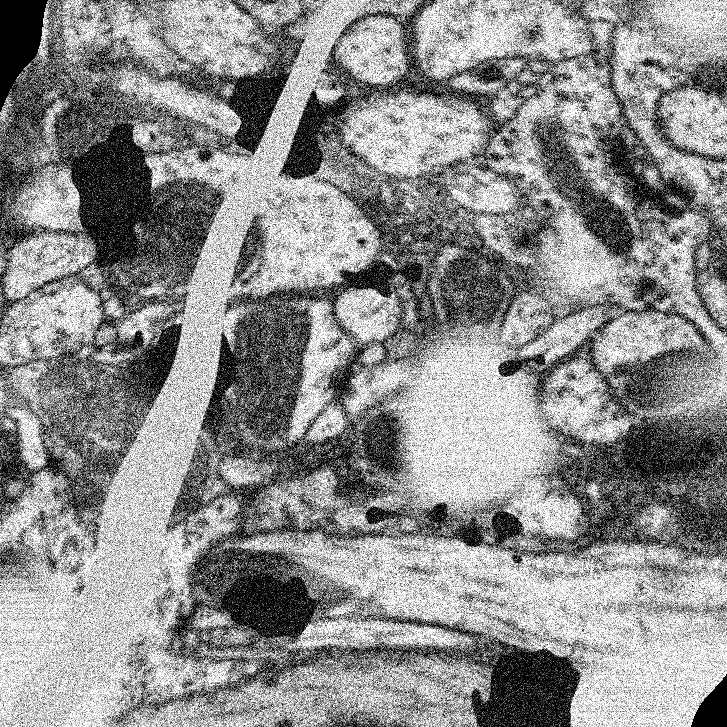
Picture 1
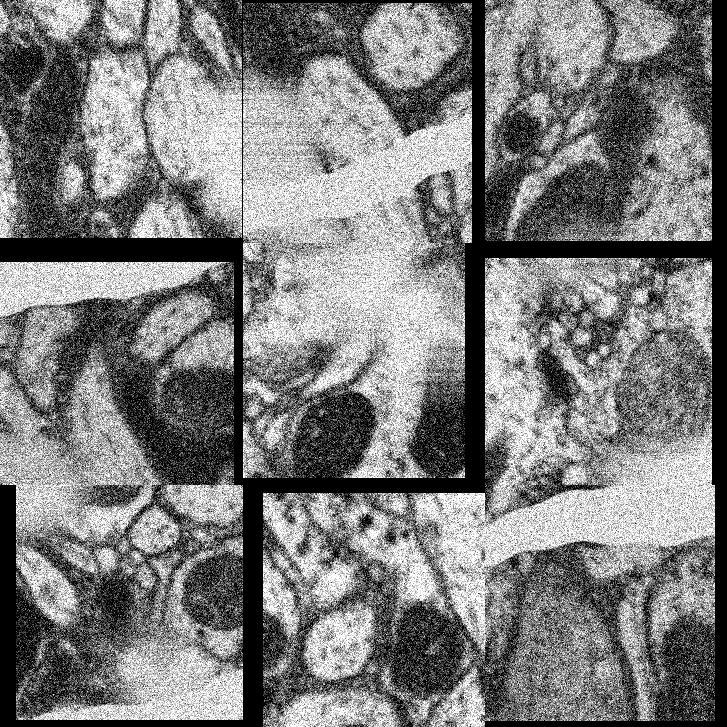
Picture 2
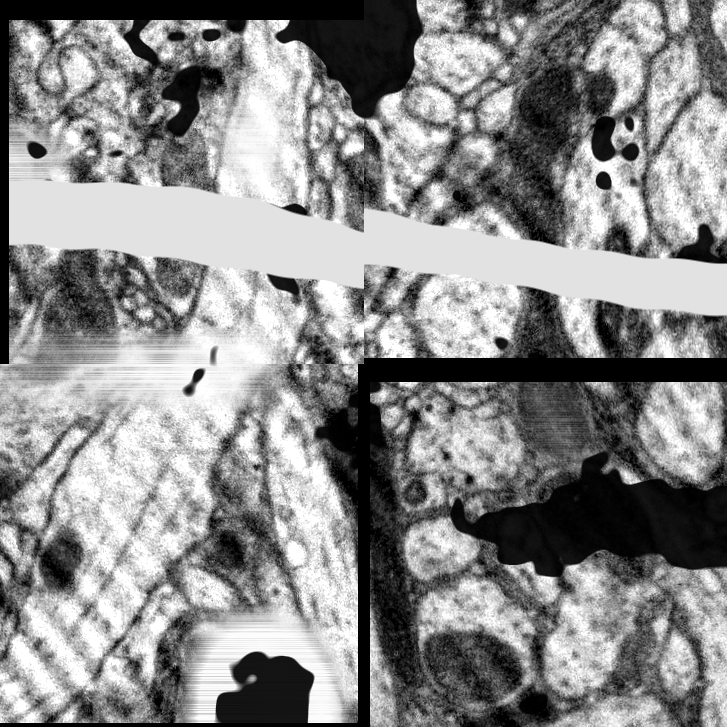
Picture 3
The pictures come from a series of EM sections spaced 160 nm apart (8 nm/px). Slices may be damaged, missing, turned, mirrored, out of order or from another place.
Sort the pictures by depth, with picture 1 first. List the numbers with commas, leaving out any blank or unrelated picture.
1, 2, 3

